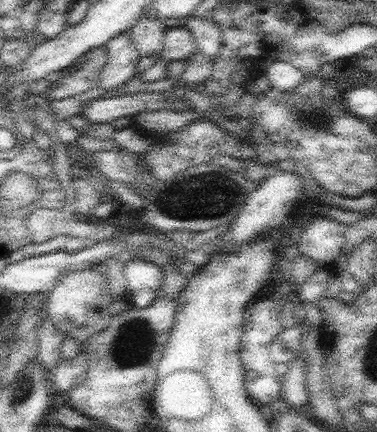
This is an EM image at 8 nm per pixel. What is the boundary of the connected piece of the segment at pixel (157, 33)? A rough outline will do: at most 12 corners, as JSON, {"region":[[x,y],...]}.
{"region":[[143,16],[128,32],[140,56],[162,58],[164,20]]}

